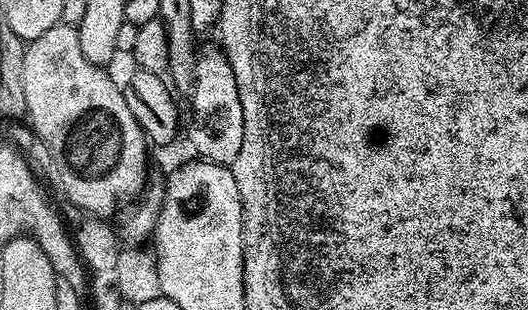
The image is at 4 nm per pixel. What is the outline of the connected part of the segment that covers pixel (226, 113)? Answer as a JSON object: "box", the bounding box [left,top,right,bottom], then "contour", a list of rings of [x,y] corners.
{"box":[188,44,242,167],"contour":[[[213,44],[199,51],[196,56],[196,79],[190,95],[192,101],[192,127],[188,134],[192,137],[192,146],[205,162],[213,162],[219,166],[231,167],[232,161],[242,152],[242,100],[238,96],[238,80],[234,80],[234,68],[230,68],[230,60],[219,45]]]}

